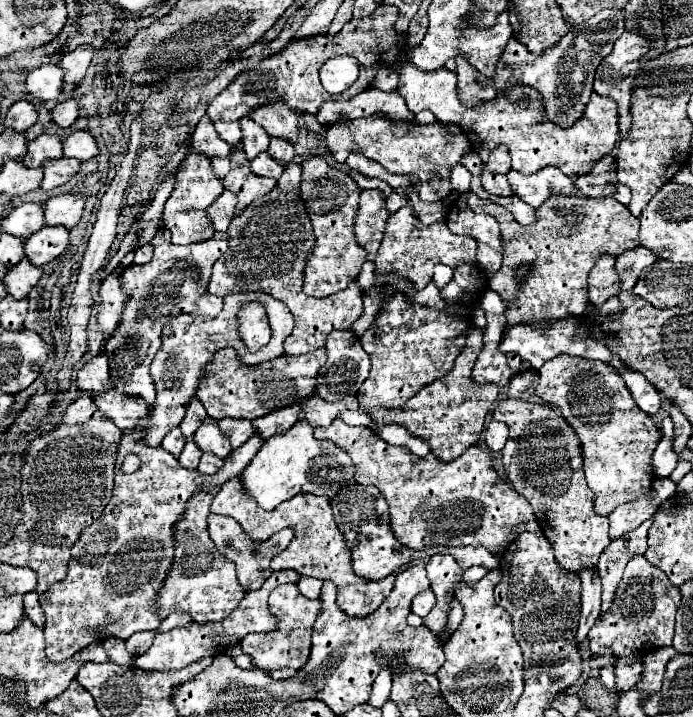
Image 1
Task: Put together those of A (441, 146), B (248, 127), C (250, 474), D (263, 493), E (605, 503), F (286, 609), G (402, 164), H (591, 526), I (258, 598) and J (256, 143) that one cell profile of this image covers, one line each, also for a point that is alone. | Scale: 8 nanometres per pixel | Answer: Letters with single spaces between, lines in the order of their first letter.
A G
B J
C D
E
F
H
I

